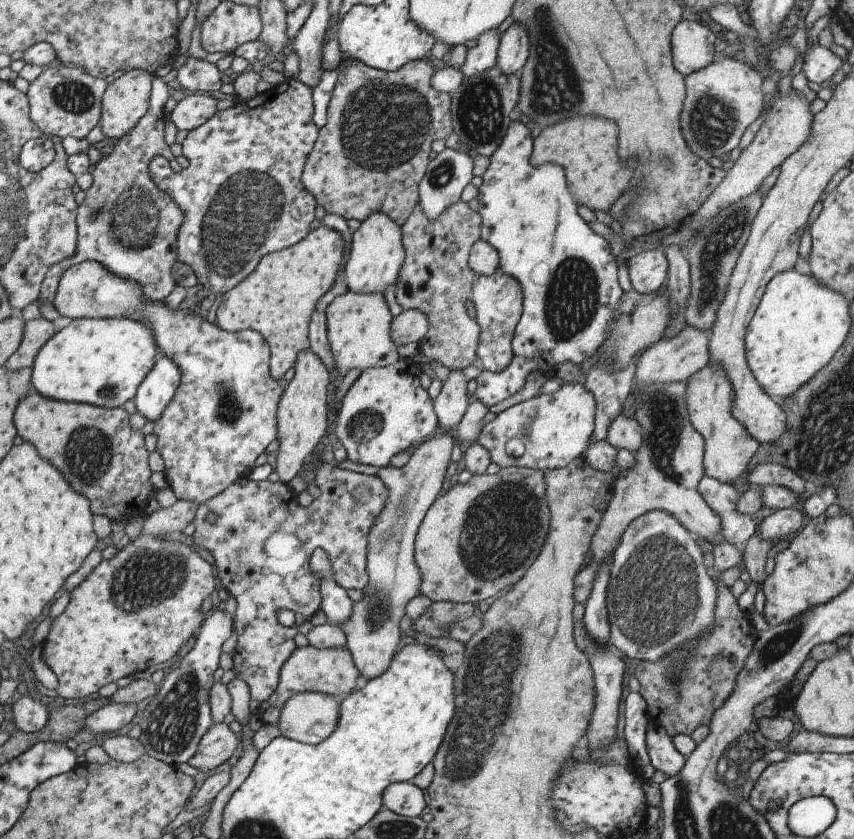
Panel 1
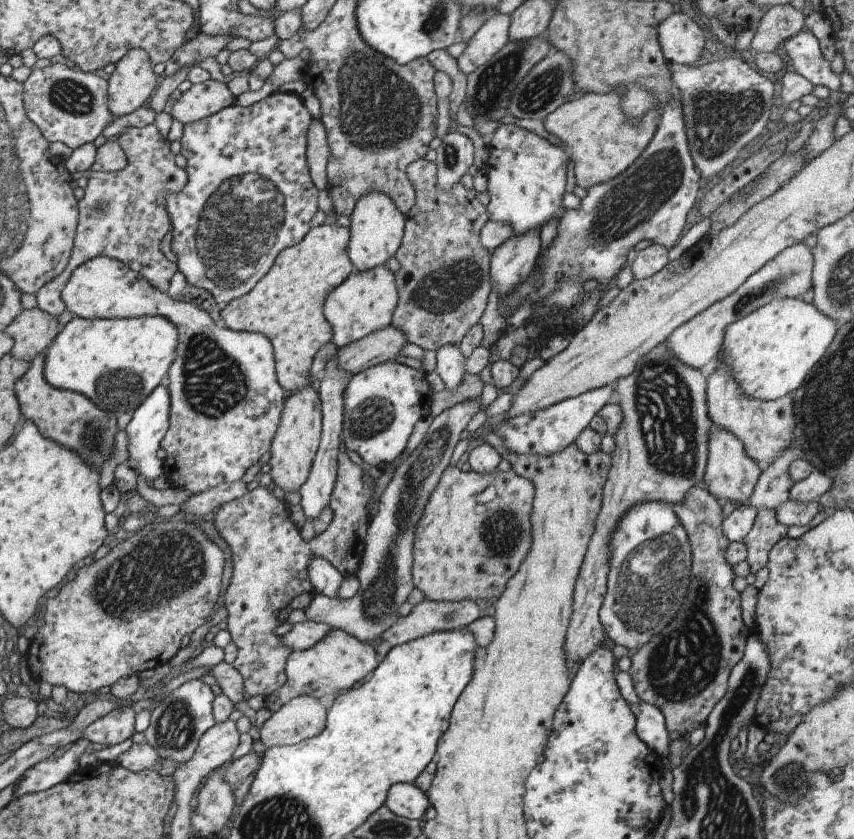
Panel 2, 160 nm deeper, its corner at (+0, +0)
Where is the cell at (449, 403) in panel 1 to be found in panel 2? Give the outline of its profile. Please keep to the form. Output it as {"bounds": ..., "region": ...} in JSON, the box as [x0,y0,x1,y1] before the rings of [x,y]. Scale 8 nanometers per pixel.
{"bounds":[434,343,464,390],"region":[[[445,343],[435,351],[436,362],[434,371],[444,382],[444,389],[455,390],[460,385],[464,373],[463,355],[459,351],[459,344]]]}

